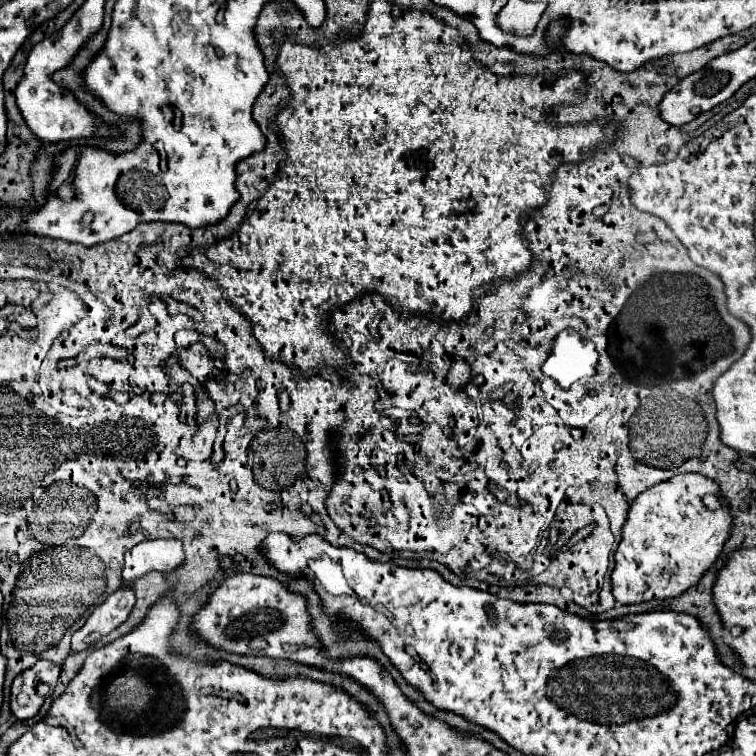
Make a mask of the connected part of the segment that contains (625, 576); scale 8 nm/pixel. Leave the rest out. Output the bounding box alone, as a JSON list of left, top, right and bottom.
[611,473,733,603]

